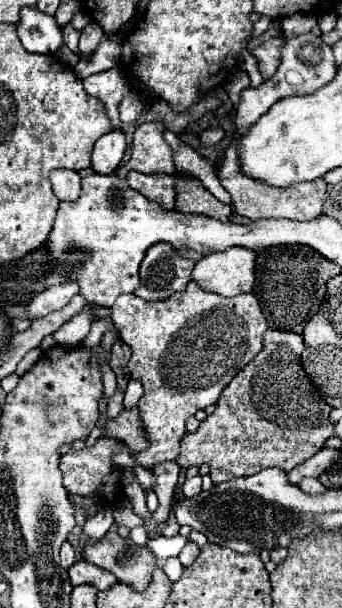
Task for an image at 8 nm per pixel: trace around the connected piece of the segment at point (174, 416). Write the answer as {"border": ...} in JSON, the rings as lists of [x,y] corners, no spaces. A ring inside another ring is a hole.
{"border":[[[189,282],[183,292],[175,292],[163,302],[139,300],[135,294],[123,294],[111,306],[111,320],[119,328],[119,336],[131,346],[133,356],[129,360],[129,372],[133,380],[141,380],[145,394],[139,400],[139,412],[143,416],[145,432],[151,446],[145,452],[133,454],[135,462],[143,468],[175,460],[181,448],[181,438],[185,436],[185,420],[197,410],[217,404],[223,388],[231,378],[243,370],[255,354],[263,348],[263,334],[269,328],[267,320],[259,308],[259,300],[253,294],[239,294],[233,298],[207,292],[195,282]]]}

